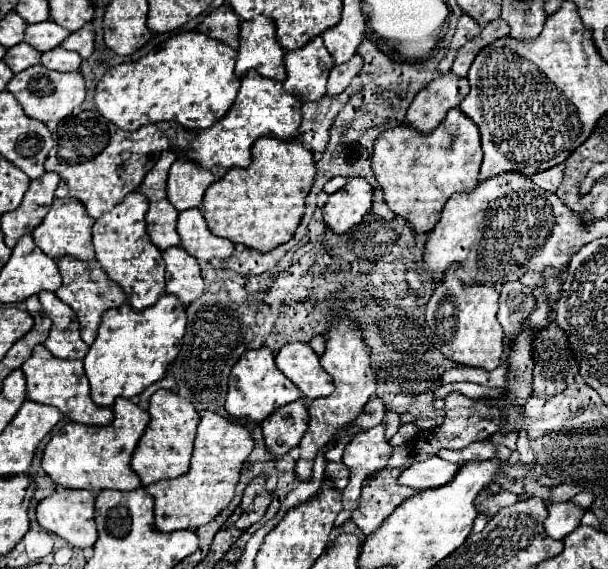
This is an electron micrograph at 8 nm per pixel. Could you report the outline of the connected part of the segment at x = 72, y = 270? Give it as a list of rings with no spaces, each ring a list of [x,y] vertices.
[[[63,256],[57,262],[57,268],[59,268],[61,276],[63,276],[63,284],[61,284],[61,288],[55,294],[57,294],[59,300],[63,300],[67,306],[71,306],[73,312],[77,314],[77,320],[79,320],[79,326],[81,326],[81,330],[79,330],[81,332],[81,340],[85,344],[93,344],[103,312],[107,312],[109,308],[117,308],[117,306],[125,304],[127,296],[119,288],[119,284],[113,282],[105,274],[105,270],[101,268],[101,264],[97,260],[83,262],[83,260],[77,260],[73,256]]]

